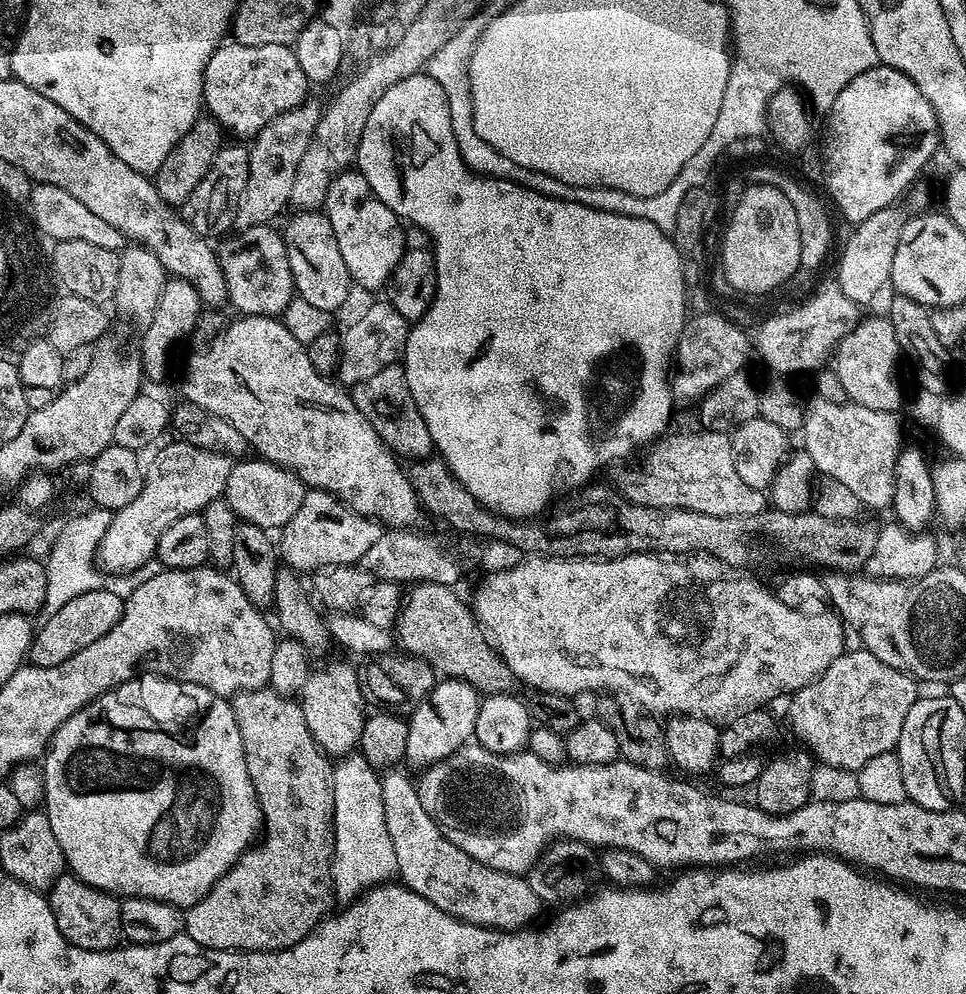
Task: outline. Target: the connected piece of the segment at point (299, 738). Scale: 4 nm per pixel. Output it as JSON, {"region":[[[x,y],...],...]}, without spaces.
{"region":[[[265,686],[253,692],[238,692],[231,697],[230,703],[234,710],[234,718],[238,722],[238,730],[242,734],[244,743],[244,757],[246,770],[250,774],[250,782],[256,791],[260,803],[262,817],[262,839],[258,846],[253,846],[240,855],[239,860],[228,873],[226,873],[212,889],[208,891],[198,903],[192,905],[184,914],[184,932],[198,946],[213,948],[219,952],[281,952],[284,948],[293,948],[302,938],[306,938],[315,930],[317,924],[329,915],[331,904],[334,904],[332,891],[332,807],[334,806],[334,790],[332,789],[333,761],[322,751],[319,744],[314,742],[310,734],[310,726],[306,726],[306,718],[302,714],[299,703],[293,697],[283,696],[272,687]]]}

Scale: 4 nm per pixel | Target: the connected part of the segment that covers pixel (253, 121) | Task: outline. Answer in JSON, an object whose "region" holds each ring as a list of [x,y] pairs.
{"region":[[[235,42],[225,43],[217,48],[204,72],[204,104],[207,111],[220,124],[220,127],[224,130],[232,128],[236,136],[255,138],[267,124],[309,99],[308,91],[310,91],[310,85],[306,74],[302,74],[302,66],[298,66],[296,49],[286,44],[246,46]]]}

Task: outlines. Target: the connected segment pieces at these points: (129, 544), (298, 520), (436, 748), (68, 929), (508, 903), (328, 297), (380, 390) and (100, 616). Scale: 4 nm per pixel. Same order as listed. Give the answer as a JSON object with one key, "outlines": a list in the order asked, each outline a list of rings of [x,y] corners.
{"outlines":[[[[183,442],[166,445],[153,458],[152,465],[150,463],[147,465],[144,485],[138,498],[134,498],[134,502],[130,502],[130,506],[115,512],[108,528],[100,536],[98,540],[99,567],[108,574],[133,574],[132,572],[138,571],[148,559],[151,561],[155,557],[158,538],[162,538],[162,534],[166,534],[166,526],[170,526],[186,514],[203,513],[210,501],[223,497],[226,478],[230,478],[232,466],[233,461],[223,452],[211,452]]],[[[308,490],[304,493],[302,506],[298,506],[298,514],[284,525],[284,537],[279,537],[278,548],[287,567],[295,568],[301,574],[313,574],[320,568],[363,561],[366,550],[378,542],[381,534],[382,528],[377,521],[359,516],[329,492]]],[[[444,678],[407,717],[406,760],[423,770],[447,756],[455,756],[475,737],[476,719],[482,715],[481,693],[464,680]]],[[[71,874],[60,876],[51,888],[47,889],[48,904],[52,907],[54,922],[58,922],[58,930],[62,938],[69,940],[82,950],[110,950],[117,947],[122,940],[122,914],[120,900],[110,892],[103,892],[82,878]]],[[[400,768],[389,769],[382,777],[383,817],[386,818],[387,832],[394,845],[397,875],[405,887],[414,890],[428,901],[434,903],[444,913],[466,921],[468,924],[481,925],[500,931],[516,931],[535,923],[544,907],[544,902],[532,888],[531,881],[523,875],[512,875],[509,872],[494,870],[484,863],[470,858],[465,851],[459,850],[449,839],[446,839],[425,806],[420,801],[417,783]]],[[[320,210],[297,211],[294,216],[282,228],[282,235],[288,246],[295,295],[306,298],[306,302],[318,306],[318,310],[339,313],[339,308],[348,300],[348,291],[354,288],[354,281],[350,270],[346,270],[346,262],[342,262],[338,238],[334,238],[334,226],[330,226],[328,217]]],[[[399,363],[378,370],[378,374],[374,374],[374,378],[366,378],[366,382],[351,385],[350,395],[354,406],[358,406],[366,422],[374,426],[384,445],[391,448],[397,457],[405,461],[408,459],[408,462],[419,462],[433,455],[434,445],[430,438],[430,430],[410,394],[406,374]]],[[[108,586],[90,590],[89,593],[71,599],[66,606],[62,607],[62,610],[47,617],[41,628],[39,625],[35,629],[27,659],[37,664],[39,668],[49,668],[74,658],[74,654],[86,650],[88,646],[98,642],[118,626],[124,614],[124,601],[125,597],[119,591]]]]}

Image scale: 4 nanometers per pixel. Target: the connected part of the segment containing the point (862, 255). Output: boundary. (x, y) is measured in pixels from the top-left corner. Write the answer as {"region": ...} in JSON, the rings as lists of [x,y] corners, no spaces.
{"region":[[[886,207],[859,223],[847,240],[840,264],[836,283],[840,289],[857,306],[872,301],[882,290],[889,285],[893,270],[894,253],[897,250],[898,239],[906,223],[905,217],[896,211],[895,207]]]}

